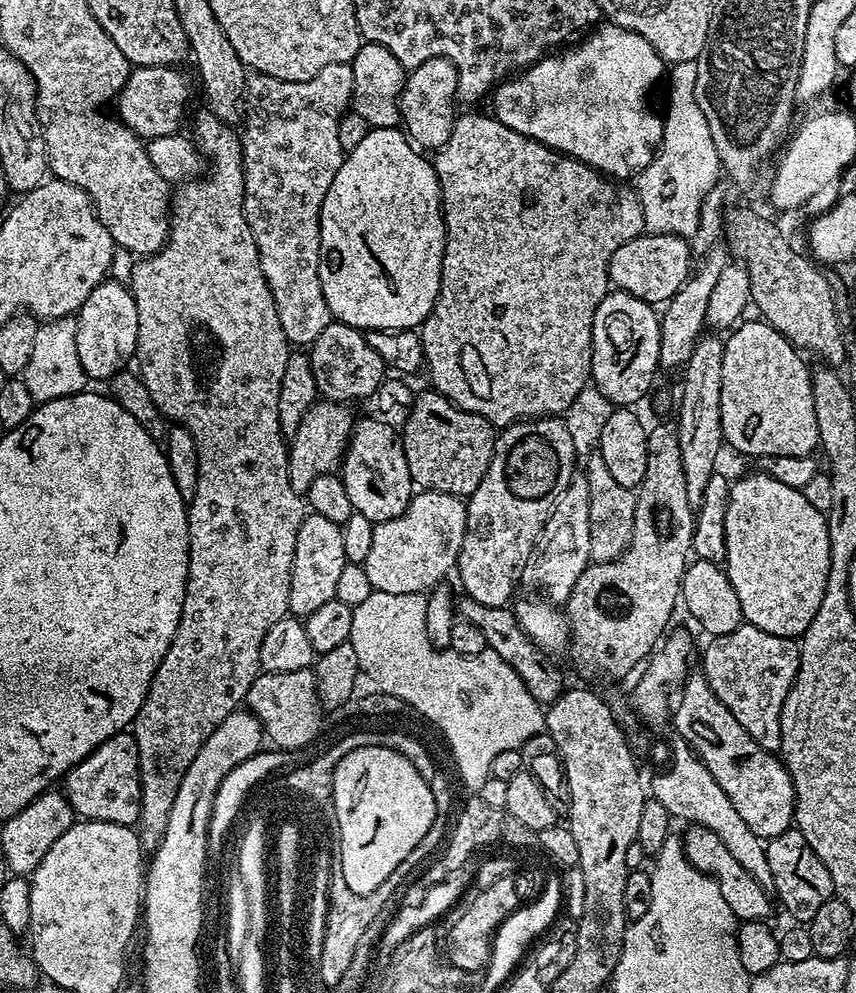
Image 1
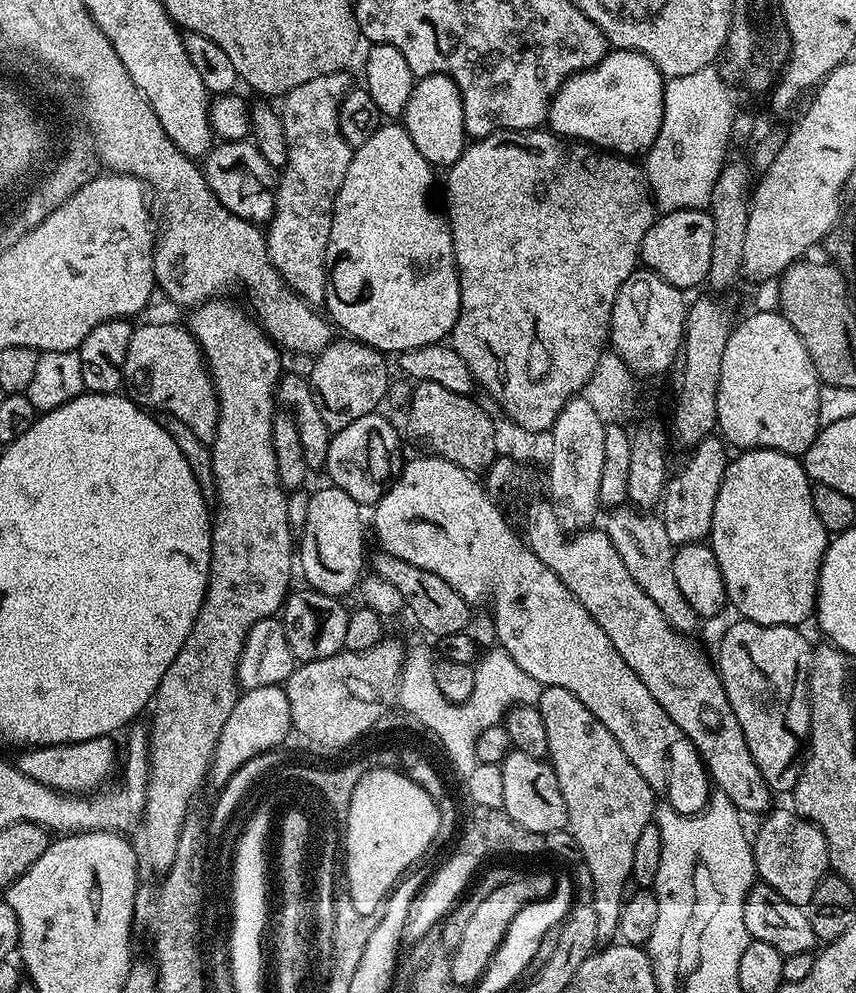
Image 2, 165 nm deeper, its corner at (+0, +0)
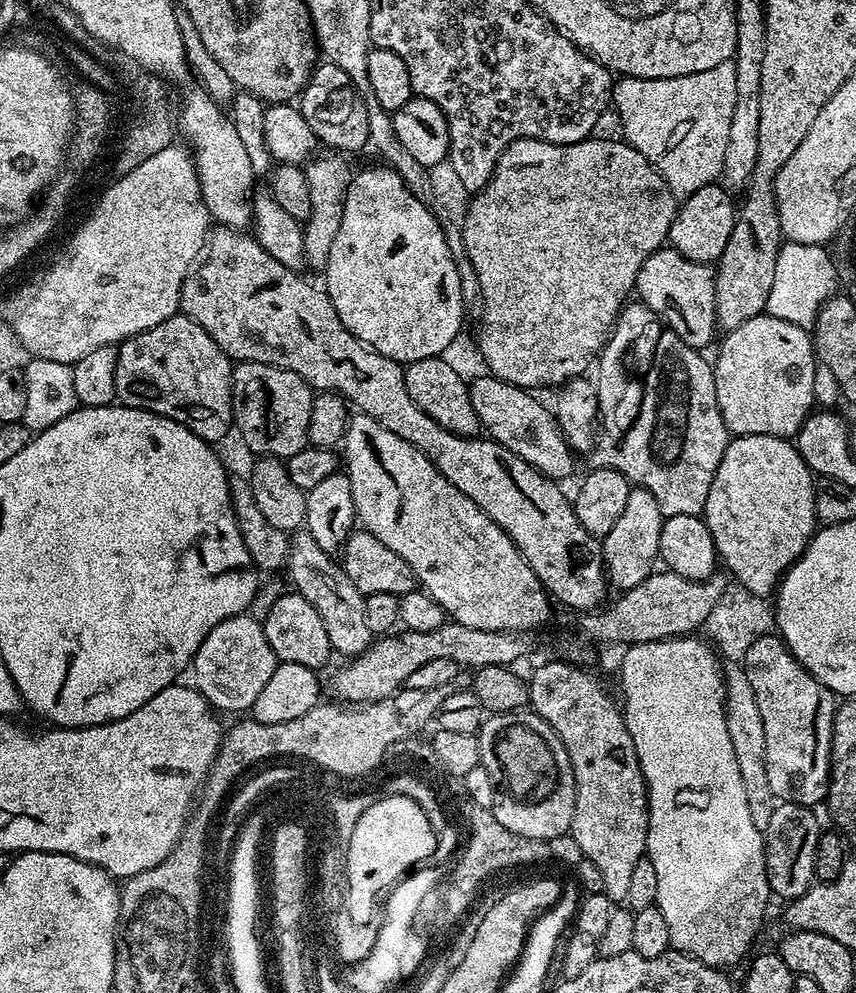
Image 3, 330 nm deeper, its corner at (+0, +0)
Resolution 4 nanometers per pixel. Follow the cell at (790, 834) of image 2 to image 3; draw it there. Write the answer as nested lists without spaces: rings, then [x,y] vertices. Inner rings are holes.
[[[780,802],[774,814],[770,814],[767,828],[763,829],[768,890],[773,897],[781,896],[784,902],[796,900],[814,883],[814,854],[822,831],[822,825],[816,821],[816,814],[813,809],[803,808],[801,804]]]

